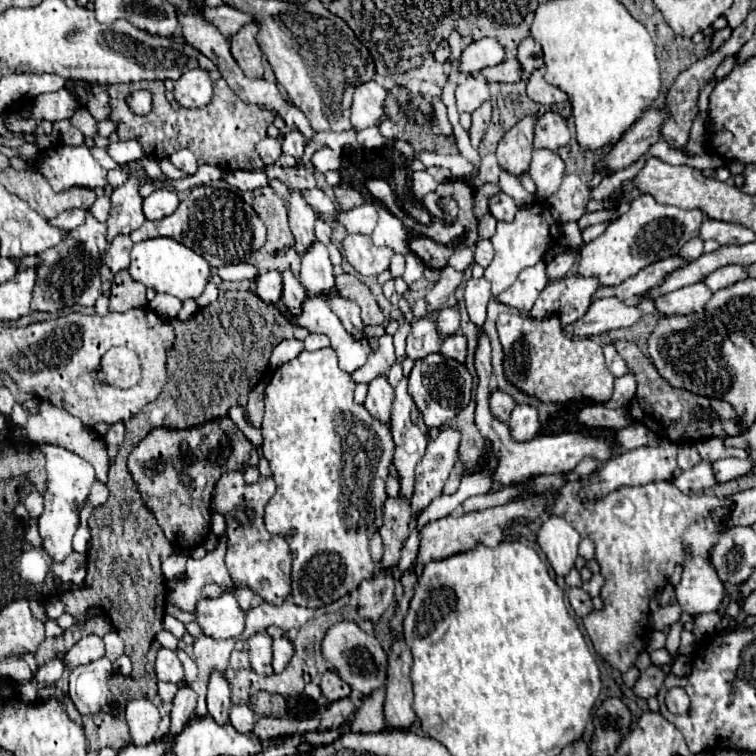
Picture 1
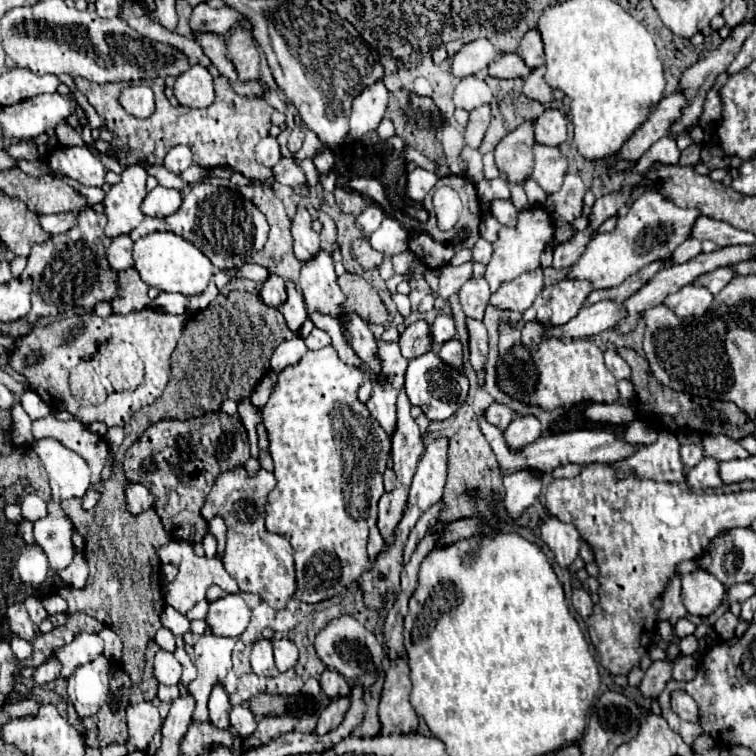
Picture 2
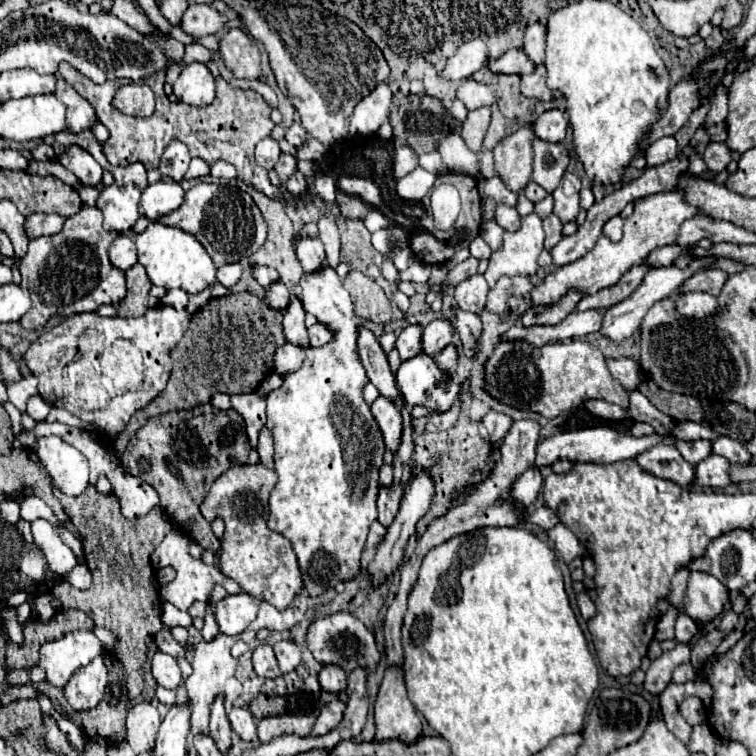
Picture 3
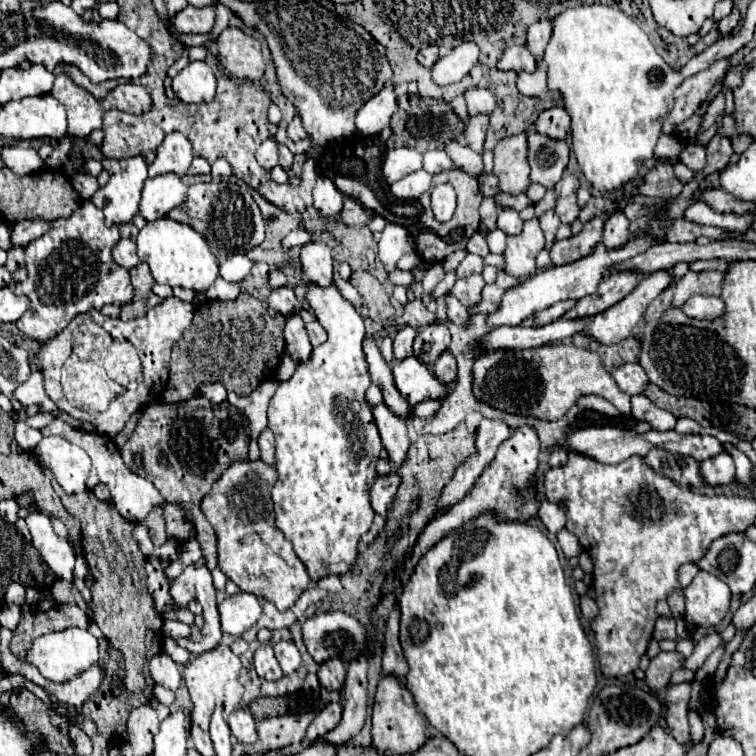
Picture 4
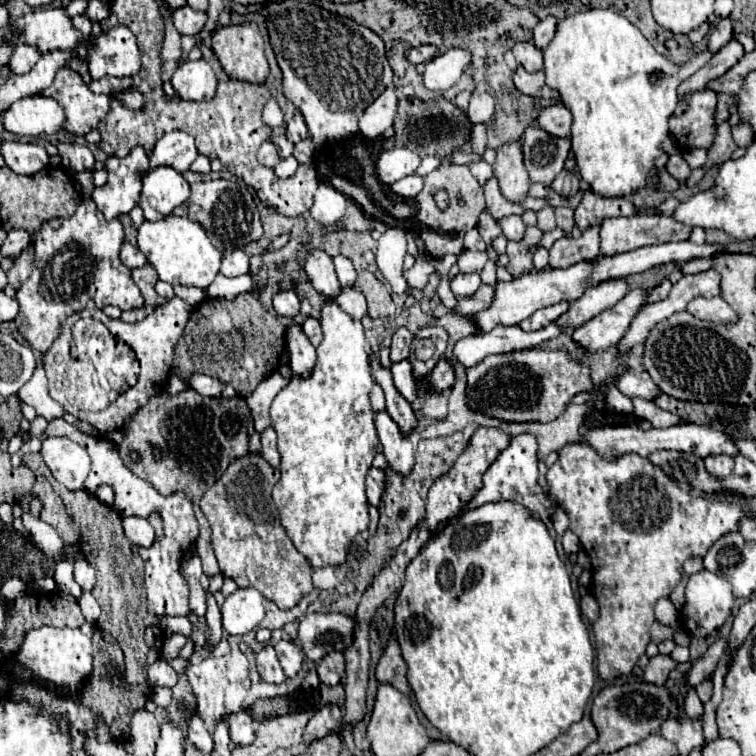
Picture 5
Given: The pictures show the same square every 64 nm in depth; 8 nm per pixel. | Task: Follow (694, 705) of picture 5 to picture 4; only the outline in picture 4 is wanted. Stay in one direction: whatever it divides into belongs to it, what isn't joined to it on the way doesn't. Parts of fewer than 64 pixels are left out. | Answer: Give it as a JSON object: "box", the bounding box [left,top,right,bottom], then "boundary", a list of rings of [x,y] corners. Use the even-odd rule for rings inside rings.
{"box":[688,712,704,746],"boundary":[[[688,712],[690,720],[690,744],[698,746],[704,740],[704,724],[696,712]]]}

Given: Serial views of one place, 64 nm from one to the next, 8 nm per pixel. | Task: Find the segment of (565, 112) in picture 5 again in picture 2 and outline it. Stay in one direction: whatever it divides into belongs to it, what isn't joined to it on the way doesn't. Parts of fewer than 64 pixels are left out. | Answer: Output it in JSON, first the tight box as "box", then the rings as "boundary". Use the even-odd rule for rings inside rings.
{"box":[534,110,568,146],"boundary":[[[546,110],[534,122],[534,134],[536,134],[536,144],[560,146],[568,134],[566,118],[558,110]]]}

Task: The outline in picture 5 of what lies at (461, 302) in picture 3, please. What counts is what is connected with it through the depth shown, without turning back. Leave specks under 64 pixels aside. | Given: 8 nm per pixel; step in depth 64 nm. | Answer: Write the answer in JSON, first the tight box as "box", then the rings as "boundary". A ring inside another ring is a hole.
{"box":[450,274,482,298],"boundary":[[[458,274],[450,284],[452,284],[454,296],[472,298],[476,294],[476,290],[480,288],[482,280],[480,280],[480,274]]]}

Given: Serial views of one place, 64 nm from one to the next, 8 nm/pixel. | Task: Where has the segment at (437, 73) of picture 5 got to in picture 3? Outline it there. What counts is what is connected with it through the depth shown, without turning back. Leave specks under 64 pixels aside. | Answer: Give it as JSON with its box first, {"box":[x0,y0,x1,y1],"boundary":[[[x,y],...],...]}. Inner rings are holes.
{"box":[442,38,488,80],"boundary":[[[476,38],[470,42],[464,42],[452,58],[448,58],[446,68],[442,70],[442,76],[448,80],[464,80],[478,72],[488,62],[488,46],[484,40]]]}

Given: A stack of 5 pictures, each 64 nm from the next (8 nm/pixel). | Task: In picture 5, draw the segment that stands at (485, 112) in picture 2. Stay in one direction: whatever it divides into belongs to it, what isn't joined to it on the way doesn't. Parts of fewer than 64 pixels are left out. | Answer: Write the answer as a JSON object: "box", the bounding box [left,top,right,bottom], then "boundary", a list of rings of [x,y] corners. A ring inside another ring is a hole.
{"box":[470,124,486,156],"boundary":[[[474,124],[474,126],[472,126],[470,146],[472,146],[472,150],[474,150],[478,156],[484,154],[484,148],[486,148],[486,126],[484,126],[484,124]]]}

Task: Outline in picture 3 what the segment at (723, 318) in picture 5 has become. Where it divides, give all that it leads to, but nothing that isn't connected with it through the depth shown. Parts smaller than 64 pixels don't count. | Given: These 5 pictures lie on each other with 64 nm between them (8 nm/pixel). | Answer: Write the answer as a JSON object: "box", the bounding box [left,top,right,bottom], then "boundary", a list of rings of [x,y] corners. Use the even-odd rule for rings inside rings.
{"box":[674,292,716,318],"boundary":[[[680,292],[674,296],[674,306],[680,316],[704,318],[716,310],[716,298],[708,292]]]}

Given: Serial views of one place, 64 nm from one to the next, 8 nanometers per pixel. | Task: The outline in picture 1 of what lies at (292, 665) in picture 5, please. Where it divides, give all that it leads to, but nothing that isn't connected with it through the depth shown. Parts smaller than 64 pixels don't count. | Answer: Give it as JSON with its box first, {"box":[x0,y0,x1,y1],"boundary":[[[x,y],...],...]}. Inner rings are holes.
{"box":[272,636,294,672],"boundary":[[[280,636],[280,638],[276,638],[276,640],[274,640],[272,652],[274,652],[272,668],[274,668],[274,672],[282,672],[282,670],[284,670],[284,666],[288,664],[288,660],[290,660],[290,658],[292,658],[292,654],[294,654],[292,642],[290,642],[286,636]]]}

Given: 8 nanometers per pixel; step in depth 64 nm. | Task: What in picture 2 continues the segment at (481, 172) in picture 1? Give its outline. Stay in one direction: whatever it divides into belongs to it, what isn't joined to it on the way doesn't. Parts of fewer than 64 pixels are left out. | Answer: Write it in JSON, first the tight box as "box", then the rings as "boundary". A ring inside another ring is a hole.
{"box":[484,152,500,180],"boundary":[[[492,152],[484,154],[484,178],[492,180],[492,178],[498,178],[498,176],[500,176],[500,172],[498,172],[498,168],[496,168],[494,154],[492,154]]]}

